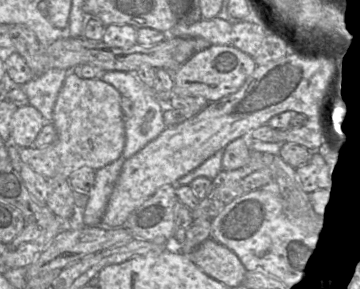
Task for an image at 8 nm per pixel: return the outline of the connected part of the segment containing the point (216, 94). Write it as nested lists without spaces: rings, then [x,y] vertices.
[[[211,44],[192,55],[175,72],[175,85],[186,93],[215,102],[236,92],[257,68],[253,56],[231,45]]]

